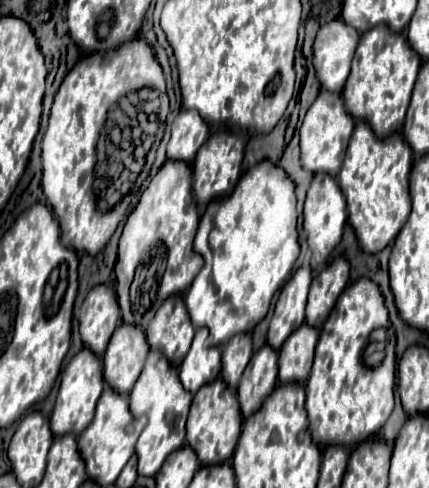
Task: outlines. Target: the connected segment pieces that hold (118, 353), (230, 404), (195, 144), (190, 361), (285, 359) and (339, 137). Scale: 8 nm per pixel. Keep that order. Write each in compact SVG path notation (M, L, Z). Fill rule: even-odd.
M121 323L103 355L105 381L119 393L129 393L143 369L147 351L149 345L143 327Z
M217 377L213 385L205 385L205 389L199 389L193 395L189 419L187 419L187 443L197 453L201 465L215 465L225 463L237 445L239 433L241 433L241 407L237 405L237 395Z
M181 109L171 125L167 157L191 163L197 149L209 137L209 123L195 109Z
M197 329L193 337L193 345L185 355L185 361L179 365L179 379L183 387L195 393L201 385L213 381L221 371L221 349L213 349L207 345L205 329Z
M301 325L289 341L279 349L279 383L305 383L313 363L313 351L319 339L319 331L311 325Z
M321 89L317 99L307 109L307 115L301 125L301 165L311 173L325 171L329 175L337 175L353 127L355 121L353 117L349 117L345 103L341 101L341 93L325 93L325 89Z

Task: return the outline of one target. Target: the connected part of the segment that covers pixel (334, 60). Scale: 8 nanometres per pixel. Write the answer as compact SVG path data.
M341 17L319 27L313 45L313 65L321 85L329 91L341 91L351 69L351 59L359 41L357 29L345 25Z

